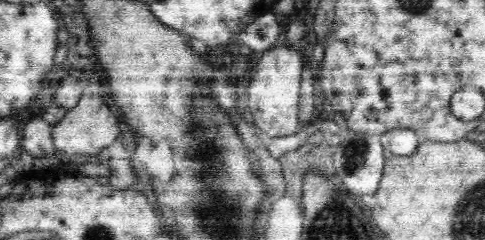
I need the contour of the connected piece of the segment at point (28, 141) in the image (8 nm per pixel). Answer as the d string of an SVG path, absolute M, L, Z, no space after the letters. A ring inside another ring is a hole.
M43 117L28 121L22 130L20 152L26 151L35 157L49 156L54 153L52 131L53 126Z

